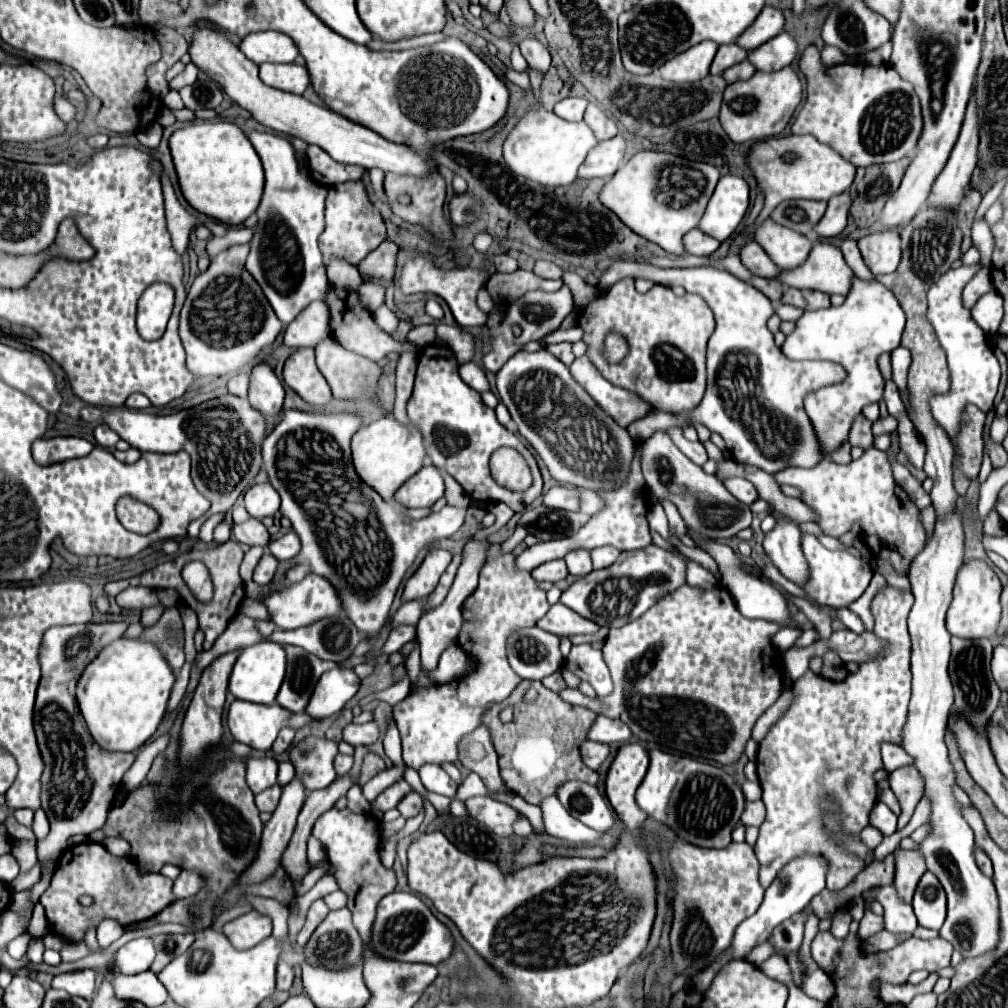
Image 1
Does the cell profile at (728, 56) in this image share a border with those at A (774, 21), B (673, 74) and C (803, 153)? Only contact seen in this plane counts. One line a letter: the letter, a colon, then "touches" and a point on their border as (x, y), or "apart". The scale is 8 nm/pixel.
A: touches (740, 46)
B: touches (713, 59)
C: apart

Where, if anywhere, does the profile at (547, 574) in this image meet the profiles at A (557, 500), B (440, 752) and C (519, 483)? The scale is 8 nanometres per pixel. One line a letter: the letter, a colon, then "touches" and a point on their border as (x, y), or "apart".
A: apart
B: touches (532, 576)
C: apart

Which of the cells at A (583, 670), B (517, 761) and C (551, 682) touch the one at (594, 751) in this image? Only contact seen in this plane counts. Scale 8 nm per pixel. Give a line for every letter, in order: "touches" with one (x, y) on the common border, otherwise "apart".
A: apart
B: touches (582, 758)
C: apart

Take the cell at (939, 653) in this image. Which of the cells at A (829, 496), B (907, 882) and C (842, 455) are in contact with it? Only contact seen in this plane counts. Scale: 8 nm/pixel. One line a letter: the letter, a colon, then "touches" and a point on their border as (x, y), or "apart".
A: touches (916, 556)
B: touches (924, 859)
C: apart

